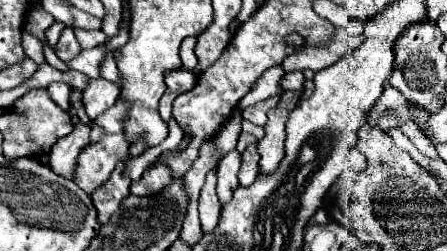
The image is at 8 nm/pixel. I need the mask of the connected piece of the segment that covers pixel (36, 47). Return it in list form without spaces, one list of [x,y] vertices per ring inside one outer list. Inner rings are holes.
[[[23,33],[23,49],[25,49],[25,55],[29,59],[33,59],[37,65],[43,65],[45,63],[45,57],[43,57],[43,45],[37,37],[33,37],[31,33]]]

